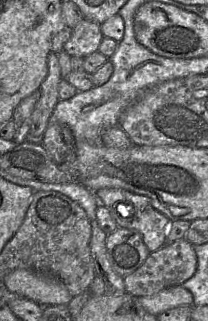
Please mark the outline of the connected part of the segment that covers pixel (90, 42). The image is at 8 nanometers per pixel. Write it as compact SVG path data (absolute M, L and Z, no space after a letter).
M83 18L74 28L63 50L71 57L85 57L98 50L103 38L100 24Z

